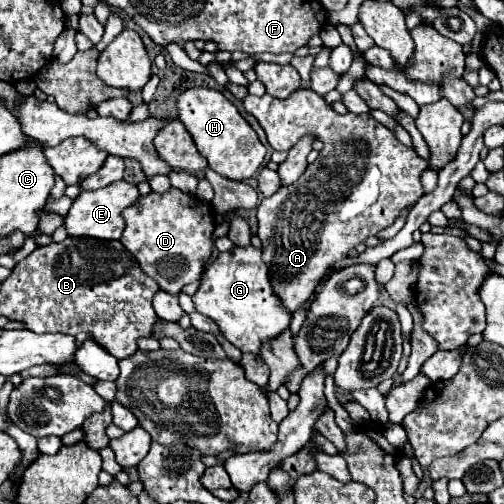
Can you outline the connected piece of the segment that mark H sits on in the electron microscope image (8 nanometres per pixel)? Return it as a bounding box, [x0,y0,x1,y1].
[176,86,266,180]

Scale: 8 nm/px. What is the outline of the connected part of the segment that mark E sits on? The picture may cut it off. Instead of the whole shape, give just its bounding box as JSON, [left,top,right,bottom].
[64,180,140,240]

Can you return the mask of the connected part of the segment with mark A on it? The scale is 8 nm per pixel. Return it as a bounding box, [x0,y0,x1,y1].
[244,88,428,312]

